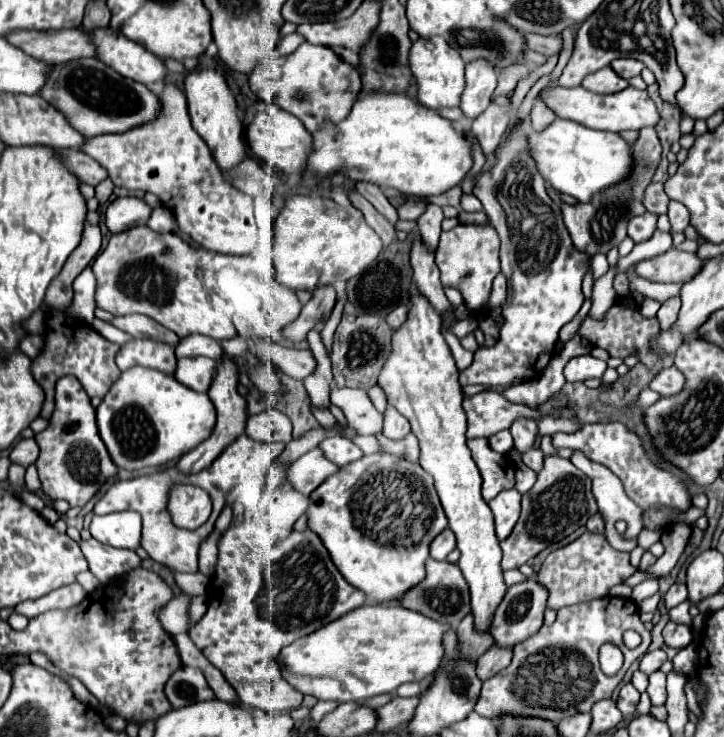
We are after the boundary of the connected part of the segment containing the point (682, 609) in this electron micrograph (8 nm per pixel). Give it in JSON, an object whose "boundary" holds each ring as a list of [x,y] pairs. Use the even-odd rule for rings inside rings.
{"boundary":[[[684,600],[680,606],[676,606],[676,608],[672,608],[668,614],[670,614],[670,620],[672,622],[678,622],[678,624],[688,624],[688,626],[692,626],[692,616],[688,614],[688,608],[690,608],[690,602],[688,600]]]}

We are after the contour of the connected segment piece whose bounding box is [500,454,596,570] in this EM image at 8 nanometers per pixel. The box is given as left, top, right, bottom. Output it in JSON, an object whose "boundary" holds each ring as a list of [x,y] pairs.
{"boundary":[[[556,454],[544,458],[544,468],[538,474],[536,484],[522,494],[522,514],[516,522],[512,534],[500,542],[502,548],[502,568],[520,568],[538,552],[548,548],[552,542],[560,542],[570,536],[576,528],[584,526],[590,516],[596,514],[596,500],[590,490],[590,478],[582,474],[570,460]]]}

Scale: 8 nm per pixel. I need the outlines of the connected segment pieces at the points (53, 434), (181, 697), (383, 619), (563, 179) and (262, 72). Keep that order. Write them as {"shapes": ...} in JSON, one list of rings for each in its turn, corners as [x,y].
{"shapes":[[[[64,376],[56,384],[56,410],[50,426],[36,434],[40,446],[40,458],[36,460],[42,490],[54,500],[66,500],[72,508],[84,508],[86,502],[100,490],[110,474],[116,474],[116,466],[98,434],[96,410],[90,404],[88,394],[74,376]]],[[[182,666],[170,676],[164,686],[164,692],[172,708],[182,708],[214,698],[214,692],[208,686],[204,674],[198,668],[190,666]]],[[[360,606],[358,610],[348,612],[346,616],[326,624],[324,628],[296,640],[294,644],[282,648],[278,664],[282,664],[284,678],[298,688],[302,694],[316,696],[318,700],[336,700],[336,702],[362,702],[376,694],[394,692],[404,682],[420,682],[428,678],[440,664],[444,656],[442,634],[450,626],[442,626],[436,620],[430,620],[418,612],[406,610],[402,606]]],[[[556,118],[542,132],[530,132],[526,138],[530,156],[534,158],[540,176],[552,188],[574,196],[578,202],[590,202],[592,194],[626,178],[632,164],[630,146],[618,134],[606,130],[592,130],[578,122],[562,118]]],[[[302,44],[296,52],[288,56],[262,60],[250,74],[248,84],[258,98],[272,102],[302,120],[308,132],[320,128],[324,120],[344,120],[358,92],[362,90],[360,74],[348,62],[344,62],[332,48],[314,44]]]]}

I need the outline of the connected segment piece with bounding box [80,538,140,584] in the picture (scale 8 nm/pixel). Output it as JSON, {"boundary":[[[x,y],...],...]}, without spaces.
{"boundary":[[[94,538],[82,540],[80,550],[84,552],[88,560],[90,572],[96,576],[103,584],[130,572],[140,564],[140,558],[134,550],[120,550],[120,548],[110,548]]]}

